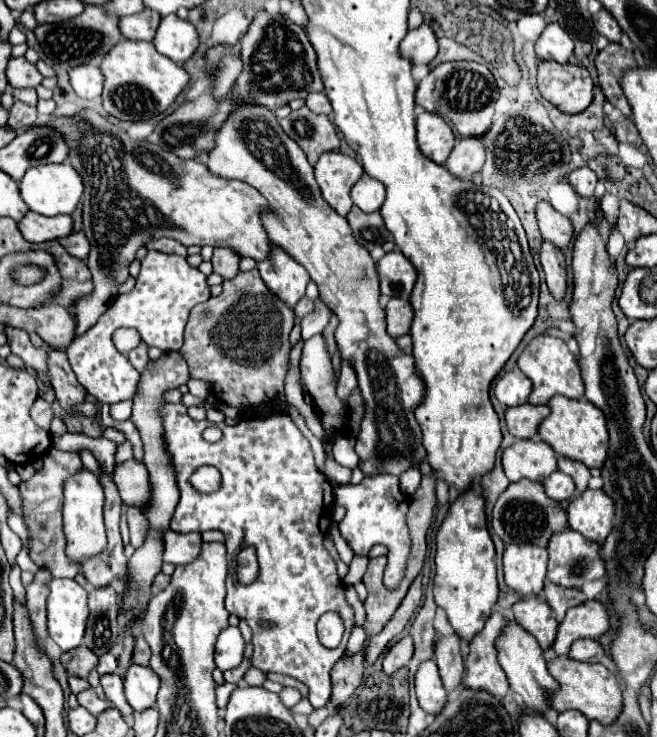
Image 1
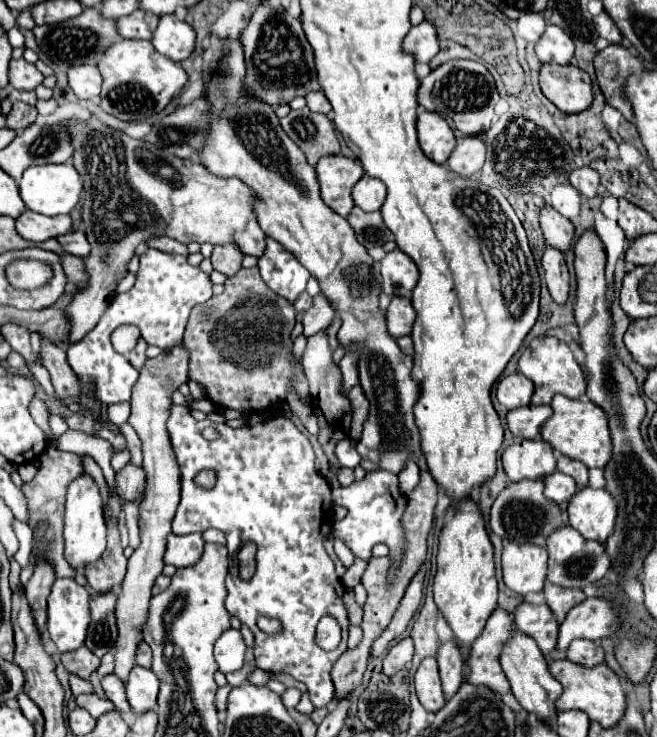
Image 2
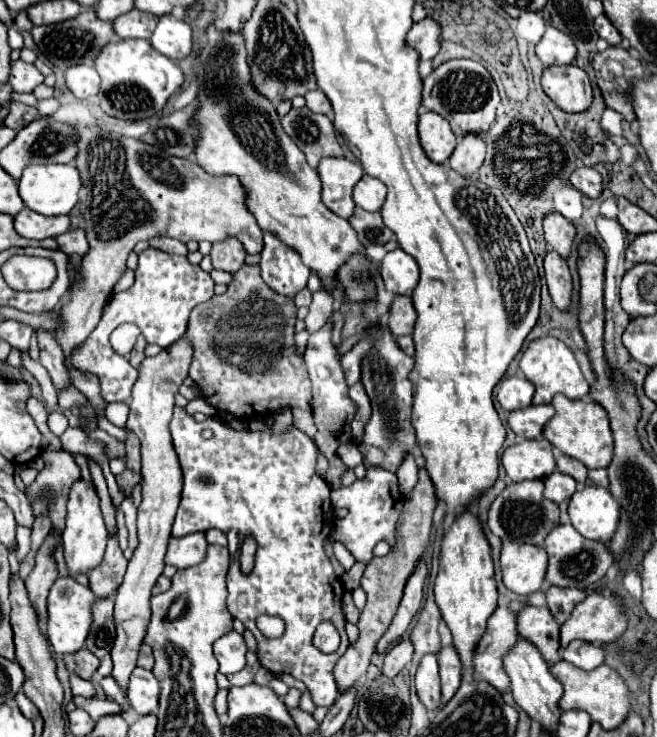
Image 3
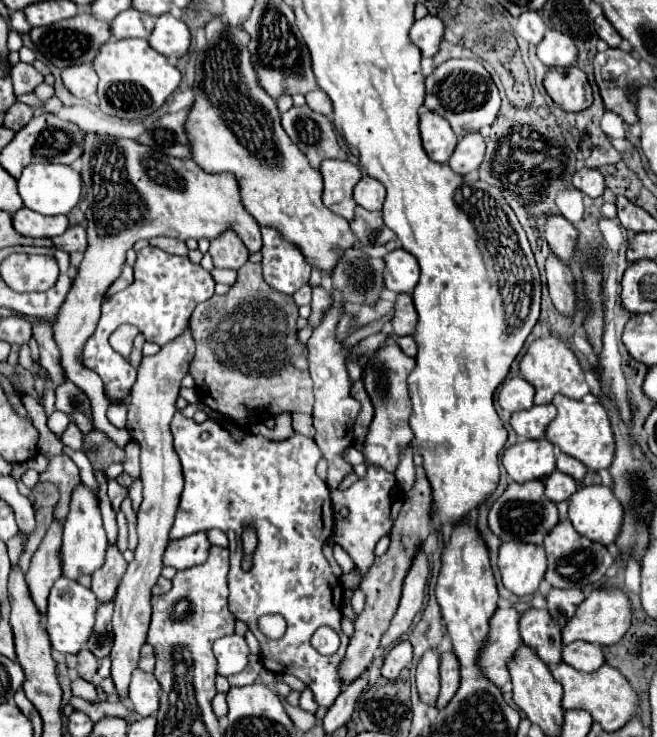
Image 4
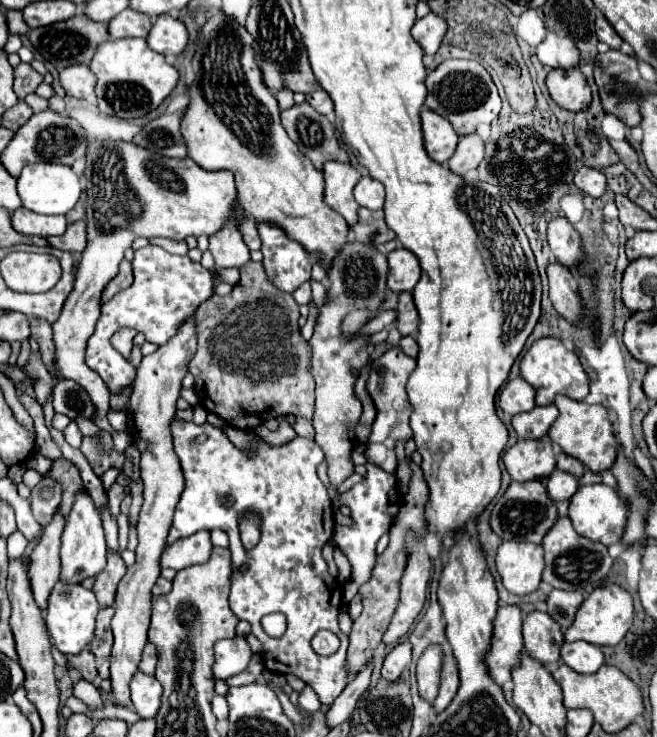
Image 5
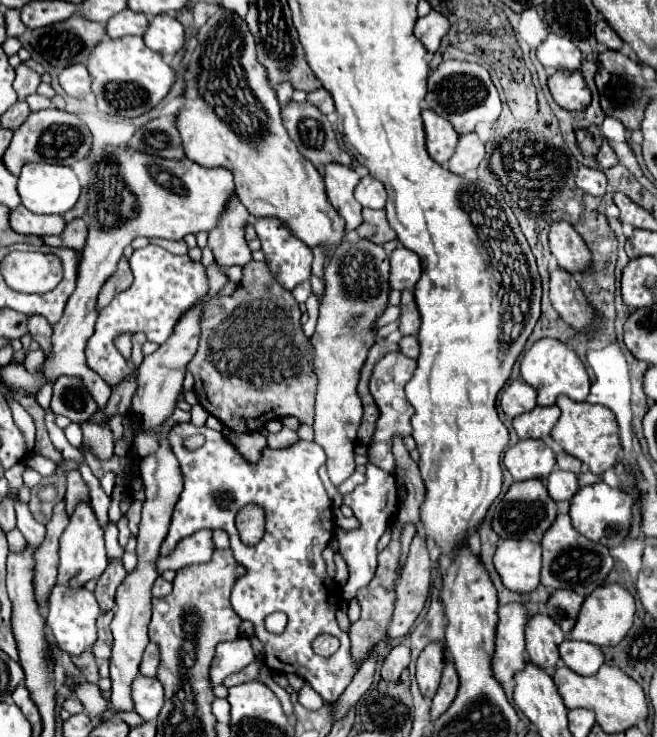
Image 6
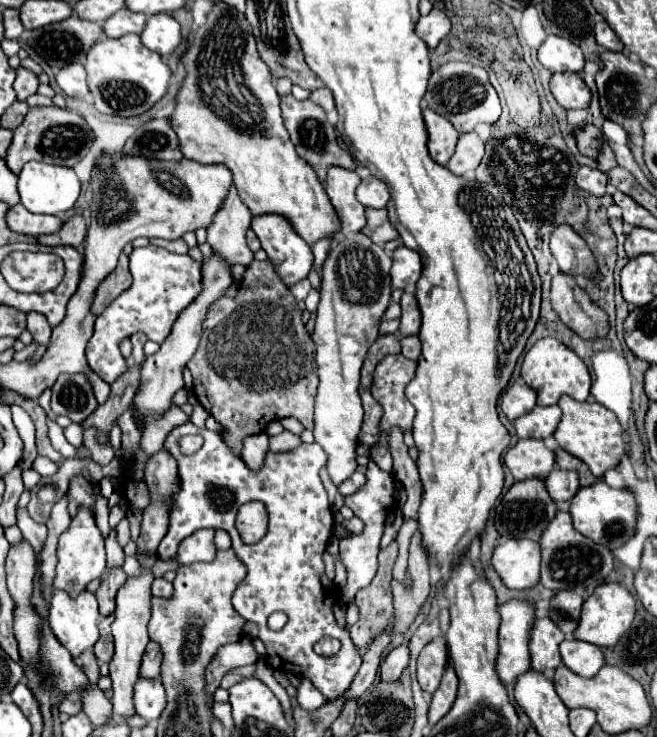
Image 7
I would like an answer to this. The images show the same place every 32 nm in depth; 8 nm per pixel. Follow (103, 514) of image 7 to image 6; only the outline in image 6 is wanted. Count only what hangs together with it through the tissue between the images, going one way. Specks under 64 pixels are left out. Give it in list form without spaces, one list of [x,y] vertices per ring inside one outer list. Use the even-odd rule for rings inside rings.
[[[86,464],[80,466],[80,474],[82,478],[86,480],[86,484],[90,486],[90,498],[92,498],[92,508],[96,512],[96,518],[98,518],[98,524],[102,526],[102,530],[106,530],[106,524],[108,524],[108,508],[110,508],[110,498],[104,494],[98,478],[90,472],[90,468]]]

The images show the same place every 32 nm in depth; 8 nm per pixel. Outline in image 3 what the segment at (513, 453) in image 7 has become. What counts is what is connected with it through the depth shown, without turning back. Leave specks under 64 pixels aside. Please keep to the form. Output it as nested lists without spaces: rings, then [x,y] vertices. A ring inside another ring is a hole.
[[[544,438],[520,440],[518,444],[506,448],[500,460],[506,468],[506,474],[514,482],[546,478],[556,470],[554,446]]]

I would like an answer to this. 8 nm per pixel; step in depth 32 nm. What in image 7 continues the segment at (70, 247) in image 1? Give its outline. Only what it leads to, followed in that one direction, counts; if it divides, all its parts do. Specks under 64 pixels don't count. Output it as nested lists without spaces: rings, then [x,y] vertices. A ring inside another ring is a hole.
[[[72,216],[70,220],[66,220],[62,224],[60,232],[54,232],[50,236],[38,236],[38,244],[46,244],[46,246],[74,246],[78,248],[86,238],[86,224],[82,216]]]

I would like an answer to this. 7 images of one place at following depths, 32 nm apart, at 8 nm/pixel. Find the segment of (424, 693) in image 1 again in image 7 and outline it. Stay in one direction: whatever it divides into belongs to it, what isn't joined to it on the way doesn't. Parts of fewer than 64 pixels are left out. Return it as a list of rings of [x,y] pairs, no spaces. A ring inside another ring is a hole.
[[[444,636],[432,640],[418,656],[418,682],[424,692],[436,692],[444,668],[448,666],[448,646]]]

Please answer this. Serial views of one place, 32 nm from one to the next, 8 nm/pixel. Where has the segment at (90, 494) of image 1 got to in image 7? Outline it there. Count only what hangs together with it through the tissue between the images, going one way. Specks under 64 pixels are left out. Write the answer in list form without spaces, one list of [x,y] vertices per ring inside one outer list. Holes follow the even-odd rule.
[[[80,510],[76,518],[72,518],[70,528],[60,536],[58,544],[58,566],[56,566],[56,578],[54,588],[60,588],[68,592],[70,596],[78,596],[86,590],[86,586],[102,576],[106,570],[106,554],[104,554],[104,538],[88,510]]]

